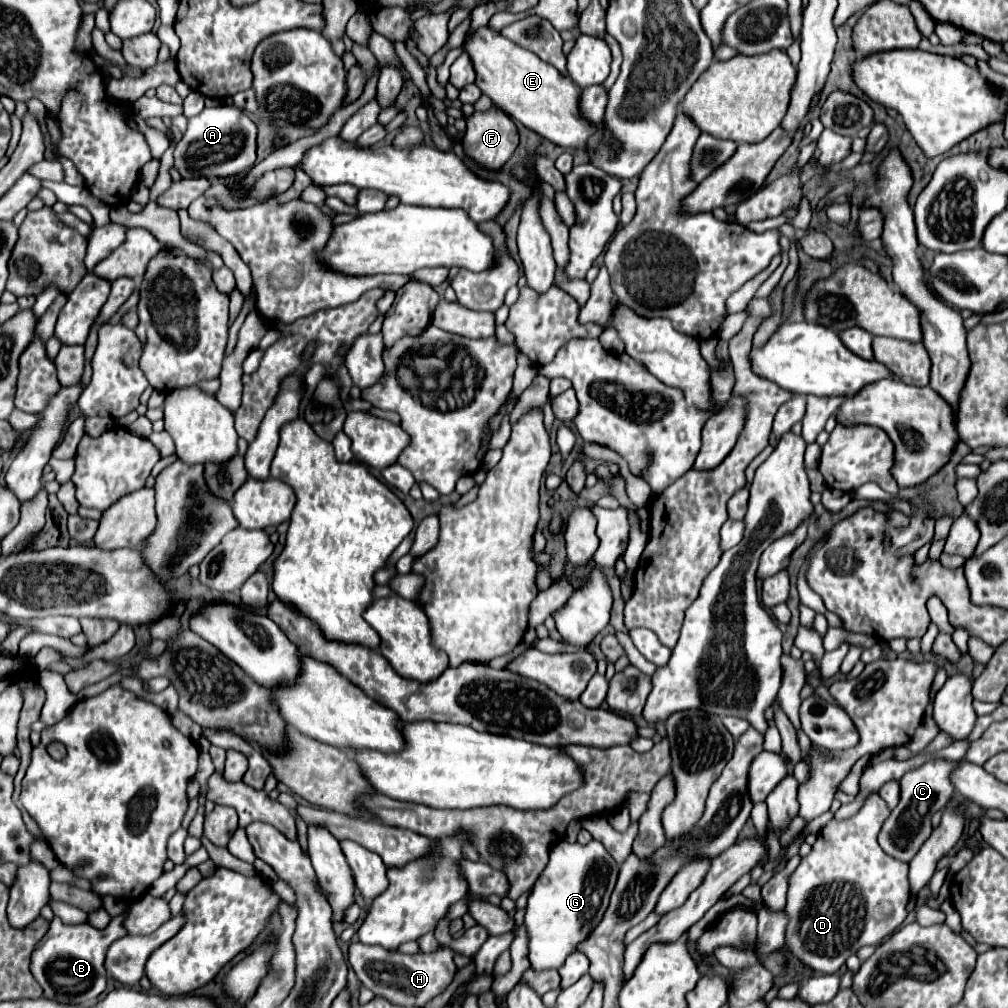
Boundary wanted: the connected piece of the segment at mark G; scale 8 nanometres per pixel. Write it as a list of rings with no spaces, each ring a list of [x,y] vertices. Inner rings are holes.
[[[596,840],[586,846],[562,842],[552,848],[550,862],[534,884],[526,906],[528,958],[534,970],[558,970],[566,956],[578,952],[578,946],[588,940],[594,926],[604,918],[618,870],[614,858]]]

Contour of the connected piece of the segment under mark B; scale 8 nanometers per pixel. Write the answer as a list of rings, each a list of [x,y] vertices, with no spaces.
[[[130,906],[124,912],[113,918],[104,930],[90,926],[88,922],[82,924],[64,924],[58,916],[50,922],[50,930],[42,942],[38,942],[32,954],[32,974],[36,982],[42,986],[44,996],[64,1004],[84,1004],[88,1000],[98,998],[106,990],[106,970],[104,970],[104,956],[106,948],[128,934],[124,930],[124,920]]]

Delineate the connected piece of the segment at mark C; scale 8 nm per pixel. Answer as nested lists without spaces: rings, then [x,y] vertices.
[[[932,760],[922,768],[902,776],[900,802],[890,812],[878,834],[878,844],[886,854],[902,862],[910,862],[918,854],[922,844],[932,834],[932,816],[938,810],[942,810],[954,794],[954,786],[950,786],[950,770],[954,770],[954,764],[956,762],[948,762],[948,760]]]

